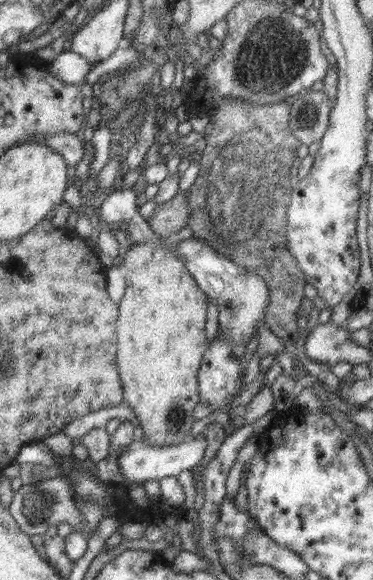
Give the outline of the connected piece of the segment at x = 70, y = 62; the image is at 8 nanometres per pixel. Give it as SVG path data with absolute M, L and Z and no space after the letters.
M62 52L46 65L47 72L66 84L82 85L85 76L94 68L91 60L75 52Z

